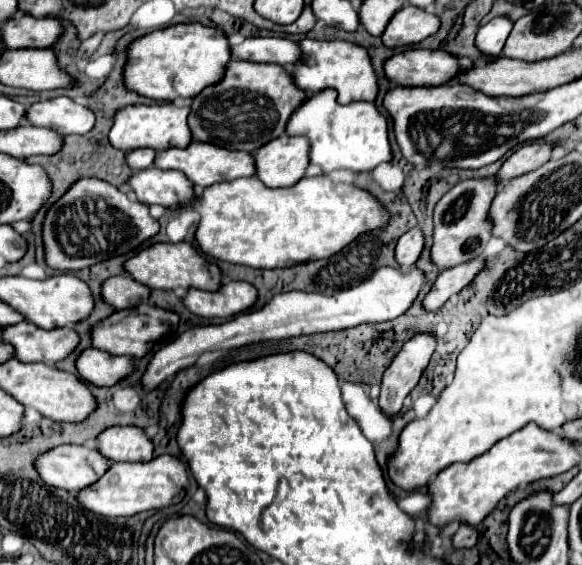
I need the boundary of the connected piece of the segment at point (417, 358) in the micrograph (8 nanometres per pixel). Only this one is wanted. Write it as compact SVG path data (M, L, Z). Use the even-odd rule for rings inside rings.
M432 332L416 334L402 346L392 364L386 368L382 376L380 408L388 416L396 416L402 410L404 398L418 384L422 372L430 362L434 348L436 348L436 336Z

